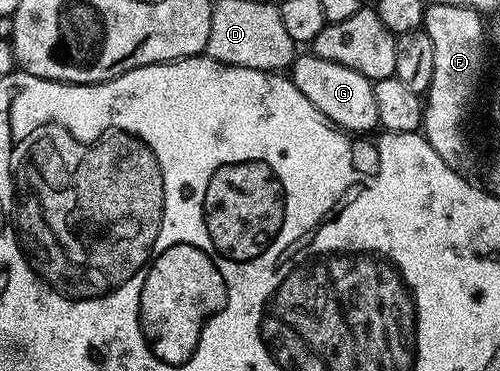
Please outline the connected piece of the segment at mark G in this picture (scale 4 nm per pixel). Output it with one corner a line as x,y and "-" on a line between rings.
300,54
290,65
290,79
331,124
343,128
345,132
368,134
379,125
378,102
374,102
373,81
358,74
358,70
350,70
350,66
338,66
338,62
326,62
326,58

